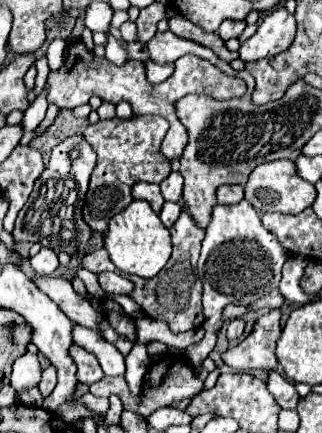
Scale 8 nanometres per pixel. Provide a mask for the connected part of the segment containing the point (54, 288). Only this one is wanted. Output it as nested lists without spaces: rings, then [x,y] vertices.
[[[34,275],[32,283],[44,295],[48,295],[74,323],[80,323],[84,327],[98,331],[96,321],[100,321],[100,315],[94,311],[90,301],[86,301],[86,299],[78,297],[78,293],[74,293],[70,283],[56,279],[56,277],[40,277],[40,275]]]

